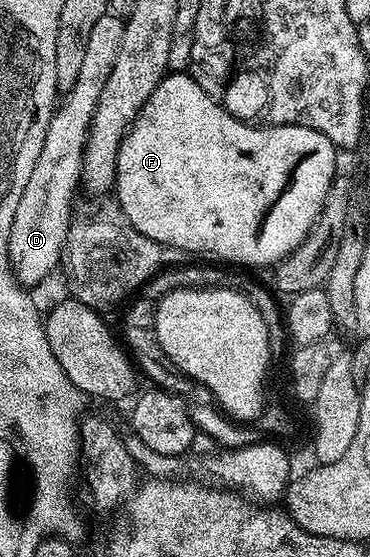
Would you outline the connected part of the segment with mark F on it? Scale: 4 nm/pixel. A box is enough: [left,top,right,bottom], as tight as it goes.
[113,71,336,267]

